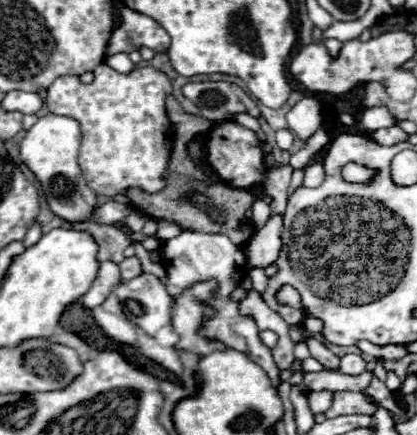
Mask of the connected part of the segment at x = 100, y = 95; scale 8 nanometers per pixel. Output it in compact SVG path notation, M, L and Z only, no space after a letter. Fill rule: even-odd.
M101 63L95 71L95 79L91 83L81 83L79 77L59 77L47 89L45 105L53 115L65 115L79 121L81 127L81 149L79 149L79 165L89 187L105 197L115 197L127 193L131 187L139 187L143 191L159 191L163 187L163 179L167 175L167 163L173 147L173 129L171 121L165 113L165 99L171 95L173 87L165 73L153 67L137 67L133 73L123 75L115 69Z

